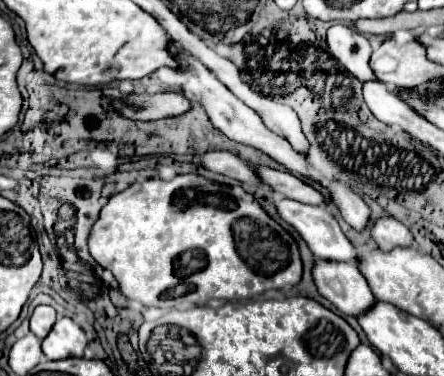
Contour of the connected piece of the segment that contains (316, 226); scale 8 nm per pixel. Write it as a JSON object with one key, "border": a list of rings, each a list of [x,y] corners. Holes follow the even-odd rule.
{"border":[[[278,198],[274,202],[274,206],[278,210],[278,216],[300,234],[300,238],[308,244],[310,252],[316,258],[332,258],[338,262],[356,262],[356,258],[358,258],[356,248],[348,242],[348,238],[342,234],[342,230],[338,226],[338,222],[324,206],[310,206],[310,204],[302,204],[302,202],[288,200],[288,198]],[[320,220],[326,220],[326,224],[320,224]]]}

